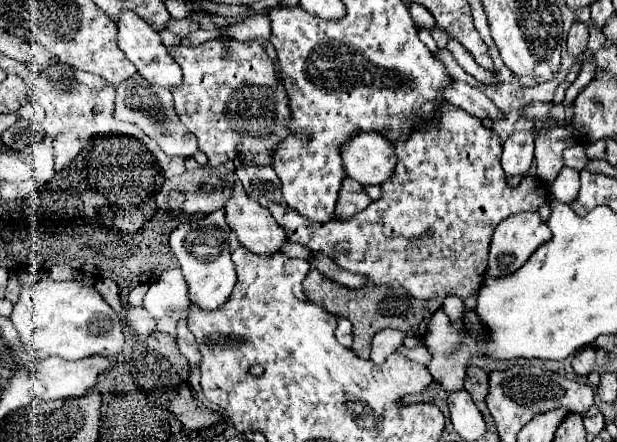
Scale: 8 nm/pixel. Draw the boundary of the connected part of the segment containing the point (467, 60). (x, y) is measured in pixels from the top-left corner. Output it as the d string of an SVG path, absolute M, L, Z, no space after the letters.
M449 40L449 44L447 44L447 48L451 50L451 54L455 56L455 60L459 62L459 66L465 70L465 72L469 72L475 80L479 80L479 82L483 82L483 84L495 84L495 76L489 72L489 70L485 70L485 68L481 68L475 60L473 60L473 56L457 42L457 40Z

